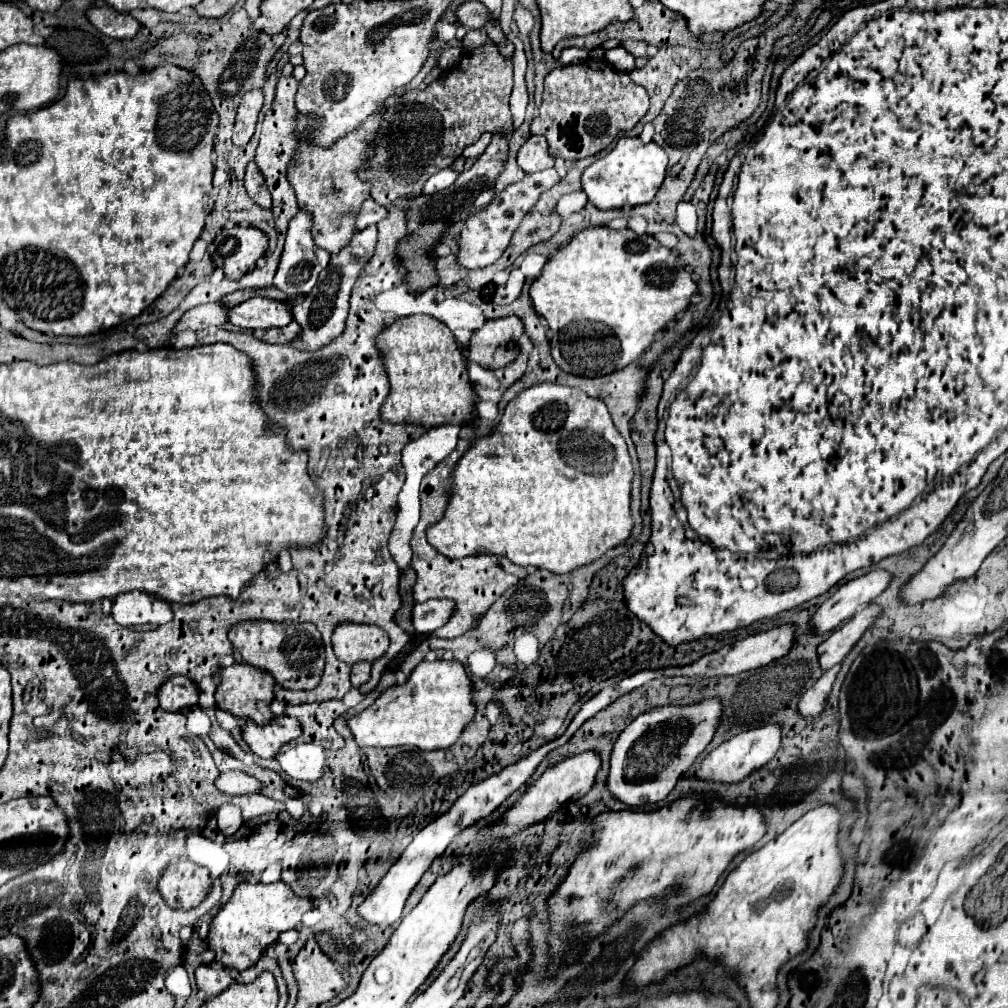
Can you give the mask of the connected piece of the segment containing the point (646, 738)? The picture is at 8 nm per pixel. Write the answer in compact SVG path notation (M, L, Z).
M704 700L704 704L694 706L668 706L654 708L646 716L638 716L624 728L616 738L610 772L606 776L608 792L630 808L642 808L646 804L656 804L664 800L676 786L678 778L696 762L698 754L710 744L722 708L716 700Z

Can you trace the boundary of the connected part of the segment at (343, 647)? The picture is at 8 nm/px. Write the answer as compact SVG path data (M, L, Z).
M344 620L332 632L332 648L338 660L356 664L360 660L374 662L388 650L388 634L380 626Z

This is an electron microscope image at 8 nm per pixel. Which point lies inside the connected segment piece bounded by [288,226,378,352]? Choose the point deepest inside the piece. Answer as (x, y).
(321, 314)

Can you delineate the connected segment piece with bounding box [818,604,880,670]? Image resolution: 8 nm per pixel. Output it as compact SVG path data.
M870 604L870 606L864 606L862 610L858 610L852 620L844 622L840 628L836 628L818 646L820 668L828 670L828 668L840 664L846 658L846 654L854 648L854 644L862 638L864 630L868 630L874 624L878 614L880 614L880 610L874 604Z

